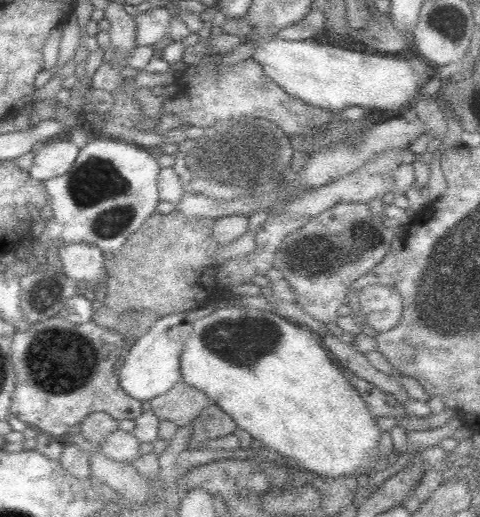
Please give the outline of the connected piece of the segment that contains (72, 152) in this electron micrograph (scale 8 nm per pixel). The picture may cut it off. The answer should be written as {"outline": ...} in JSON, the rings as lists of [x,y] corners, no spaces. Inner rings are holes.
{"outline":[[[59,137],[34,150],[34,161],[27,170],[35,180],[43,182],[64,175],[81,151],[72,141],[61,141]]]}

